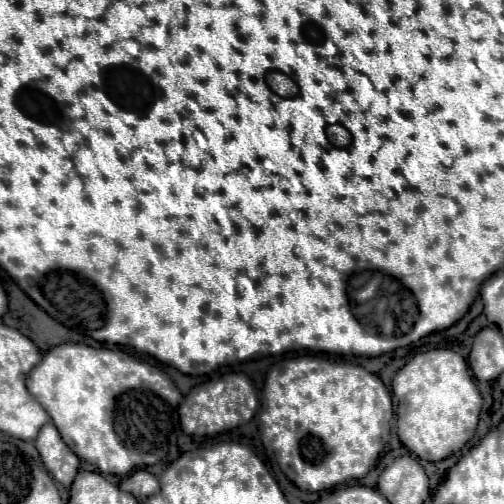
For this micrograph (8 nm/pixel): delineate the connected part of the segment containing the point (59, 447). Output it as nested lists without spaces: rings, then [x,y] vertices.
[[[52,422],[44,424],[44,428],[40,428],[40,434],[36,438],[36,448],[38,448],[40,458],[46,466],[46,470],[50,472],[50,476],[56,482],[60,482],[62,486],[70,488],[70,484],[74,482],[74,476],[78,472],[80,458],[64,444],[64,440],[60,438],[60,434]]]

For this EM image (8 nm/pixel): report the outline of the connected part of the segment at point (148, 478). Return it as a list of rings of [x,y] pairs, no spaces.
[[[136,470],[120,482],[120,490],[130,492],[138,500],[142,500],[142,498],[148,498],[148,496],[160,492],[160,486],[158,486],[158,480],[154,474],[146,472],[146,470]]]

